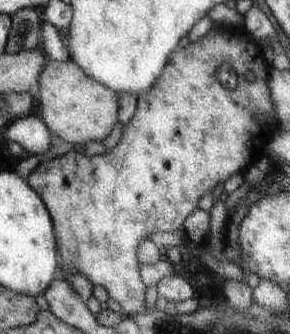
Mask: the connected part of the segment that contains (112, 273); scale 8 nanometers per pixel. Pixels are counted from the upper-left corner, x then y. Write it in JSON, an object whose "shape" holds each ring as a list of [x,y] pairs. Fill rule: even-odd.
{"shape":[[[213,24],[211,29],[205,35],[202,35],[196,43],[184,42],[168,55],[168,60],[154,84],[147,91],[141,92],[137,96],[137,107],[133,112],[132,118],[123,127],[120,141],[112,149],[104,151],[102,155],[94,155],[93,157],[84,157],[84,155],[72,149],[68,153],[64,153],[64,155],[50,159],[50,161],[38,162],[36,167],[28,173],[25,183],[38,195],[50,217],[52,232],[55,237],[57,273],[78,273],[85,279],[88,279],[93,286],[101,285],[108,292],[108,296],[120,304],[120,312],[124,316],[131,317],[132,314],[140,314],[148,310],[144,306],[146,287],[141,281],[139,265],[135,255],[138,245],[153,232],[180,232],[184,219],[192,211],[195,211],[200,197],[212,192],[216,185],[224,183],[234,173],[242,173],[249,166],[254,165],[257,158],[265,154],[265,143],[268,141],[272,129],[269,129],[266,124],[259,122],[257,113],[260,116],[272,115],[273,104],[267,85],[269,69],[270,67],[263,59],[263,52],[258,41],[253,39],[242,27]],[[223,66],[229,66],[235,75],[236,84],[233,89],[227,89],[217,81],[217,69]]]}

